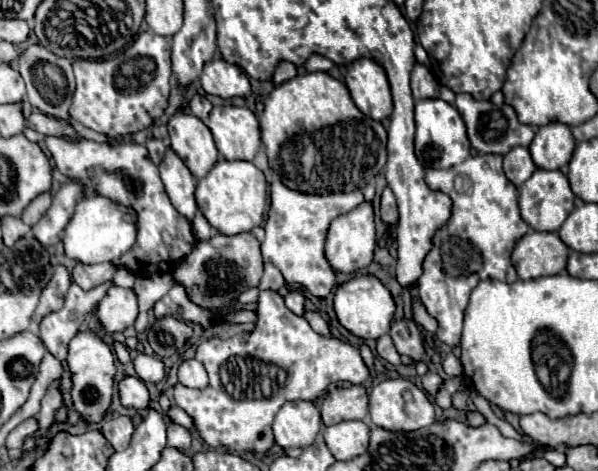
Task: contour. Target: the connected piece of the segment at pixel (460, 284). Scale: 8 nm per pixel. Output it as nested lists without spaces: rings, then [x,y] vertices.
[[[472,155],[450,169],[426,168],[425,181],[432,191],[444,191],[452,197],[454,215],[452,231],[440,231],[434,247],[424,257],[418,295],[426,311],[438,321],[436,337],[446,345],[456,347],[460,343],[464,309],[478,281],[518,281],[510,255],[514,243],[528,233],[528,225],[518,211],[518,189],[502,171],[502,155]]]

